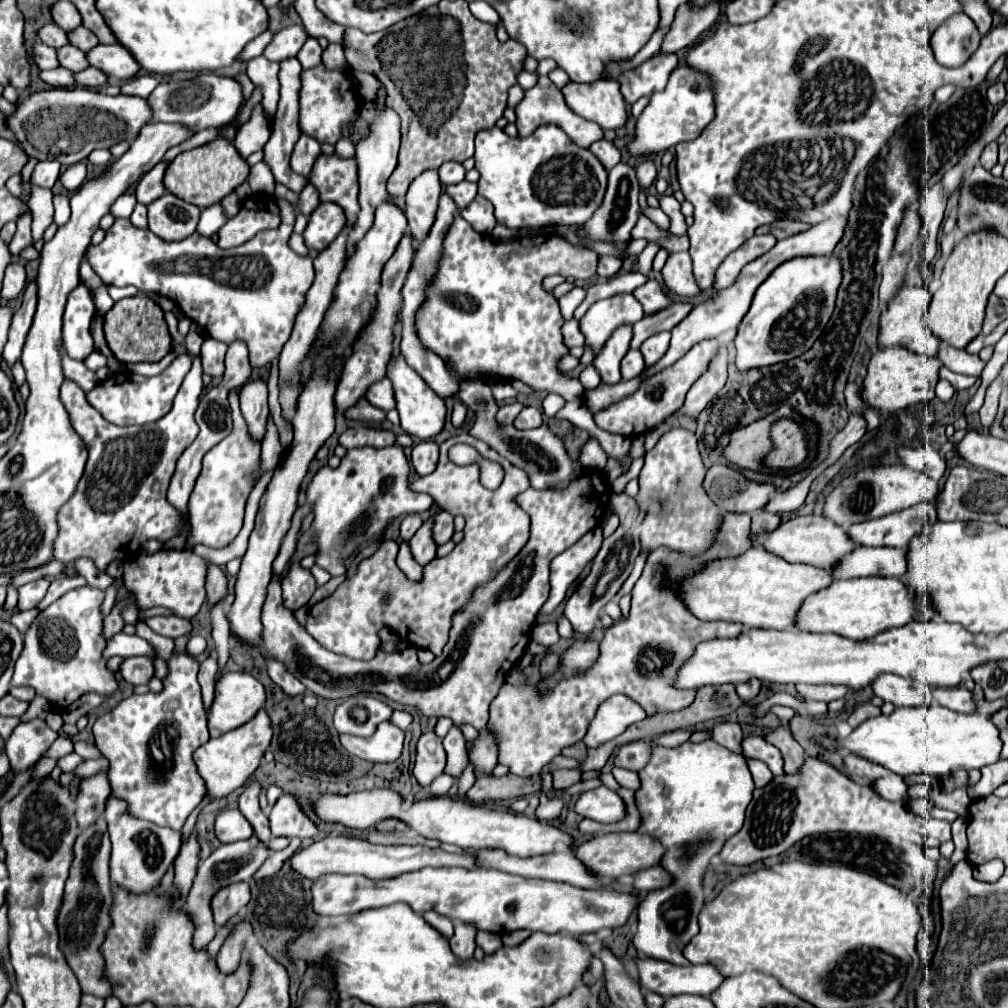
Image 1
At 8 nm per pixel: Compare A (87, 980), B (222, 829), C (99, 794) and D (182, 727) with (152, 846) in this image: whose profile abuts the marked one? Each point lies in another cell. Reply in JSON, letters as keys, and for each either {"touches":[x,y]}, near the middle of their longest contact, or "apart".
{"A":{"touches":[110,847]},"B":"apart","C":{"touches":[104,804]},"D":{"touches":[142,818]}}

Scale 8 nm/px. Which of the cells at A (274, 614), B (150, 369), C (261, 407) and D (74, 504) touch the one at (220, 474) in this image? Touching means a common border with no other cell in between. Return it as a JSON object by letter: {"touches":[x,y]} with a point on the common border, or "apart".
{"A":"apart","B":"apart","C":{"touches":[245,420]},"D":{"touches":[190,526]}}

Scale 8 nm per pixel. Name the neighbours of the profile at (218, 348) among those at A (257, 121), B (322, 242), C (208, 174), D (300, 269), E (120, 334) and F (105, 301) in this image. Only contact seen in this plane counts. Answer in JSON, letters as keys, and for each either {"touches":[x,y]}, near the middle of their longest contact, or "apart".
{"A":"apart","B":"apart","C":"apart","D":{"touches":[219,340]},"E":"apart","F":"apart"}

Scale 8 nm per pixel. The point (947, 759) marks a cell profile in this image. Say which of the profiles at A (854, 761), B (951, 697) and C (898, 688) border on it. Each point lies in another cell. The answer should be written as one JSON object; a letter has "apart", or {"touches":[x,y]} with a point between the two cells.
{"A":{"touches":[869,760]},"B":{"touches":[954,710]},"C":{"touches":[915,706]}}

